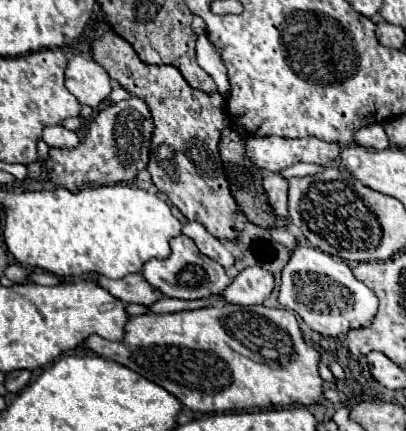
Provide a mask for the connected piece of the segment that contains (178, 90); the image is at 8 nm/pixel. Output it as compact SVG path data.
M103 17L95 21L93 31L101 31L99 37L91 41L93 61L97 61L125 91L143 99L153 115L155 131L149 147L147 171L151 173L155 187L189 221L205 225L217 239L235 239L237 207L217 151L221 129L229 125L223 97L217 91L211 95L195 91L173 65L159 67L143 63L131 43L117 35Z

